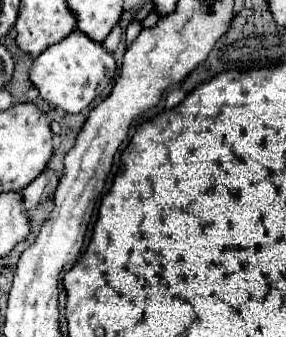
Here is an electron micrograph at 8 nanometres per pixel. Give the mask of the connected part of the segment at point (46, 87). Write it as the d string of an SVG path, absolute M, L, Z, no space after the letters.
M74 29L68 37L64 37L60 43L54 43L34 59L28 77L38 89L38 95L52 107L66 113L80 113L98 97L100 87L108 87L116 77L116 63L104 45L92 43L92 39L86 39L86 35Z

